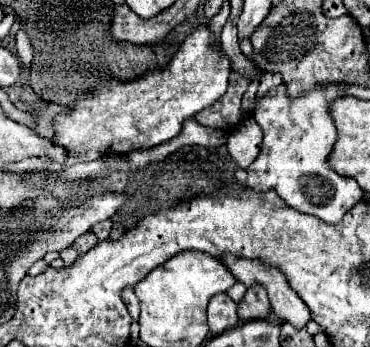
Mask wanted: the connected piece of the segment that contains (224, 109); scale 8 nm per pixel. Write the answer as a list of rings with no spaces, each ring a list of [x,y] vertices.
[[[231,72],[227,92],[207,110],[201,110],[195,120],[209,128],[233,130],[241,120],[241,98],[249,86],[249,78]]]

